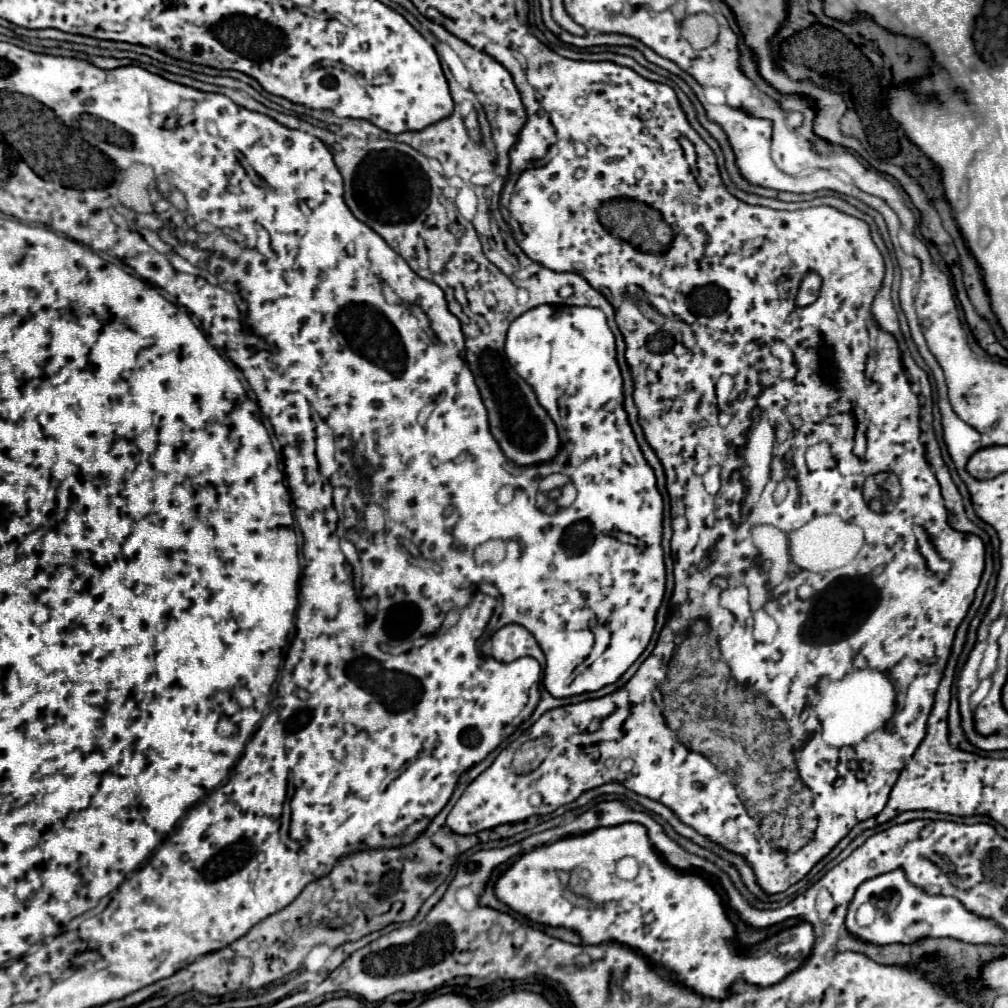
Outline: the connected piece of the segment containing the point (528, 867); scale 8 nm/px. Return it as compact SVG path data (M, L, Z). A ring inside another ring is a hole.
M640 823L596 827L588 833L568 835L536 847L500 873L494 893L530 921L574 929L586 945L616 941L636 949L652 963L672 971L682 985L710 999L724 999L730 985L740 977L760 987L778 983L802 965L814 943L814 931L806 927L810 923L802 921L764 939L762 951L756 949L756 955L748 949L738 951L736 929L714 887L696 873L668 865L652 847ZM624 855L632 855L640 863L640 873L634 881L622 881L614 875L614 865ZM582 871L590 875L582 877ZM562 873L566 873L570 889L590 899L596 907L574 907L564 893L564 881L558 877Z

